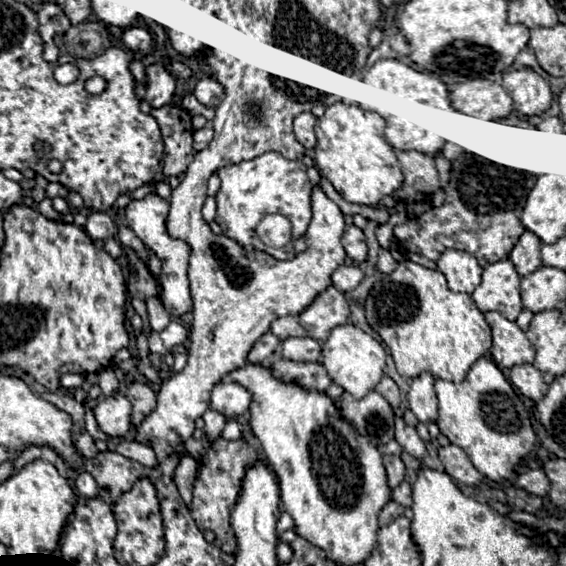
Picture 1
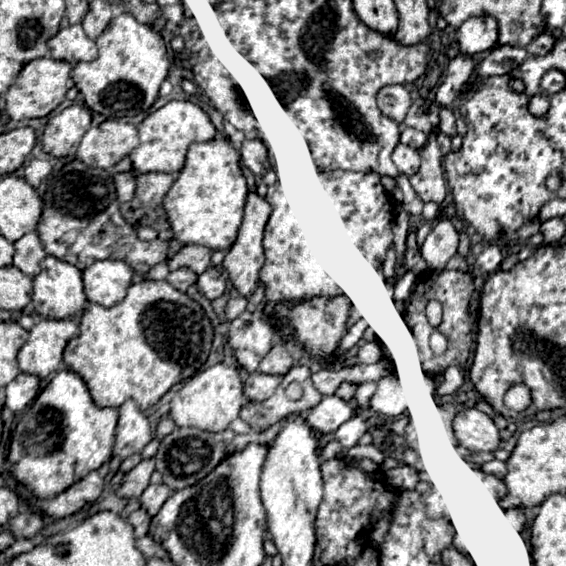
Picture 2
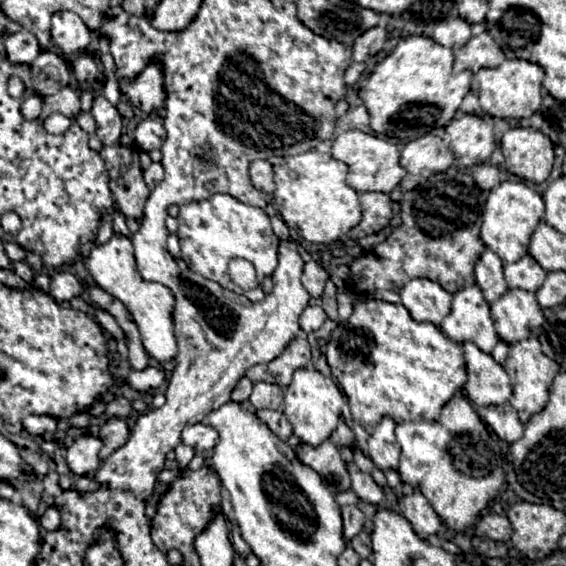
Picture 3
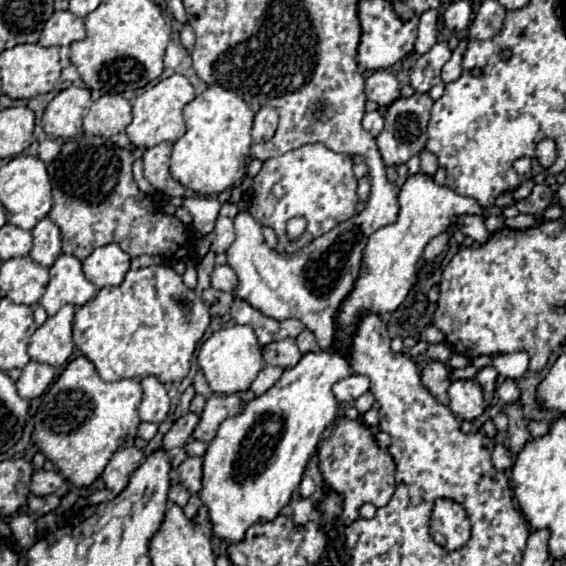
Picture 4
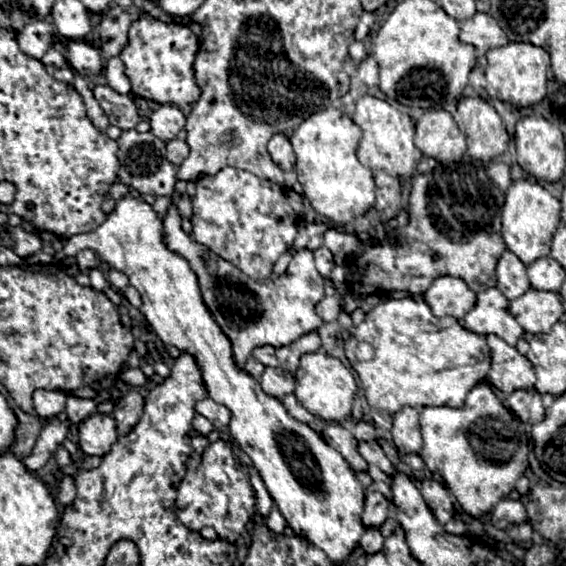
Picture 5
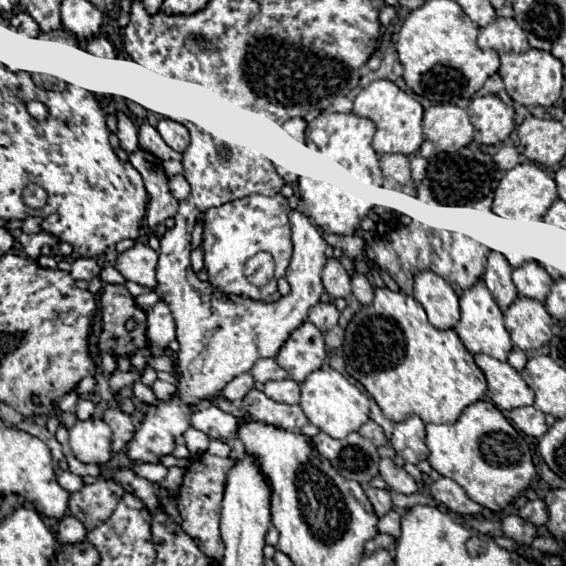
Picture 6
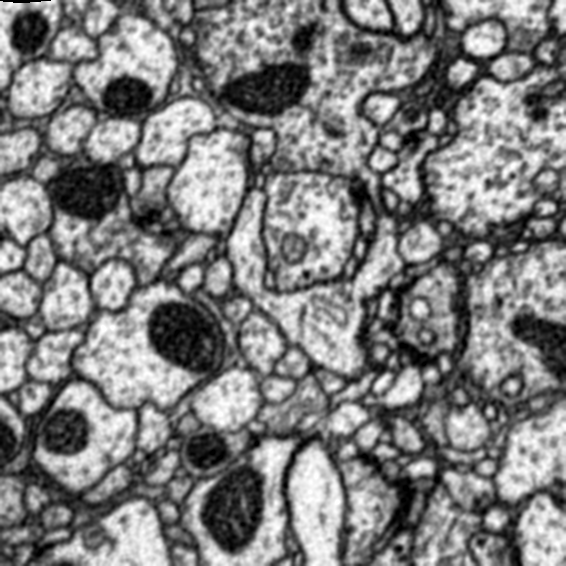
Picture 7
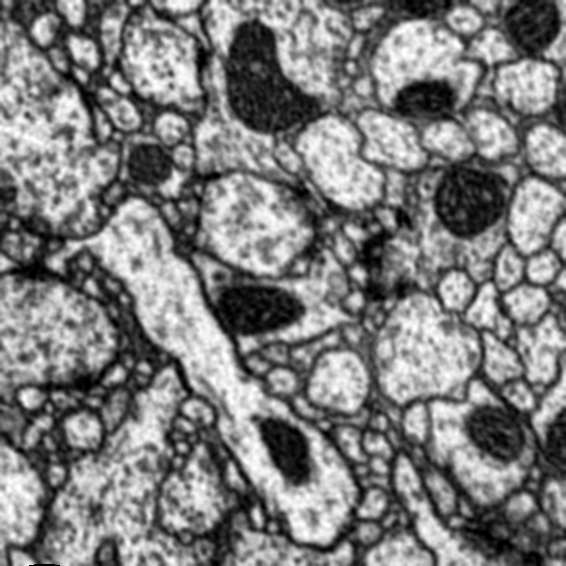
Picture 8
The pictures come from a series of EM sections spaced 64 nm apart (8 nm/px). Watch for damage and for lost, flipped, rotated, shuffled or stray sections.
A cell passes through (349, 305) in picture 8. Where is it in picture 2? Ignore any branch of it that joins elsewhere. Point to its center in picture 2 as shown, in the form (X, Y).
(234, 307)

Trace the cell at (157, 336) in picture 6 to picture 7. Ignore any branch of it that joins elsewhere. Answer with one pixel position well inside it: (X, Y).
(387, 304)

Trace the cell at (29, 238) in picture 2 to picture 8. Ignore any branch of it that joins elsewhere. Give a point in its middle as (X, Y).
(510, 270)

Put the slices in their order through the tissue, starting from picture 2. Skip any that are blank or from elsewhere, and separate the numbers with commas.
2, 7, 6, 1, 3, 4, 5, 8

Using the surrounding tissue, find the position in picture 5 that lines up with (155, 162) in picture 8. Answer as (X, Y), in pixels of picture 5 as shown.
(148, 158)

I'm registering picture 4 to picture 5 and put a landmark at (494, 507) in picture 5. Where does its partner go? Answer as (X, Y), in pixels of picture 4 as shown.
(66, 479)

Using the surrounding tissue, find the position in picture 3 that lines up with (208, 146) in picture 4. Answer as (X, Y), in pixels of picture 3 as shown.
(318, 196)

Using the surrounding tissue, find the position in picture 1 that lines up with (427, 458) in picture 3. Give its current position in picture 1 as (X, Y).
(460, 413)

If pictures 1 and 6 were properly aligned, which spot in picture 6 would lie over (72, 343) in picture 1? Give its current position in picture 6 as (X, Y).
(40, 367)

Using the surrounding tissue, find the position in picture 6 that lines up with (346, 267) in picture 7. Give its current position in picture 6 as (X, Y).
(207, 289)

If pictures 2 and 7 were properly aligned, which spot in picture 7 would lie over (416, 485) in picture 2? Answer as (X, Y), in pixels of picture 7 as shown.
(441, 477)

